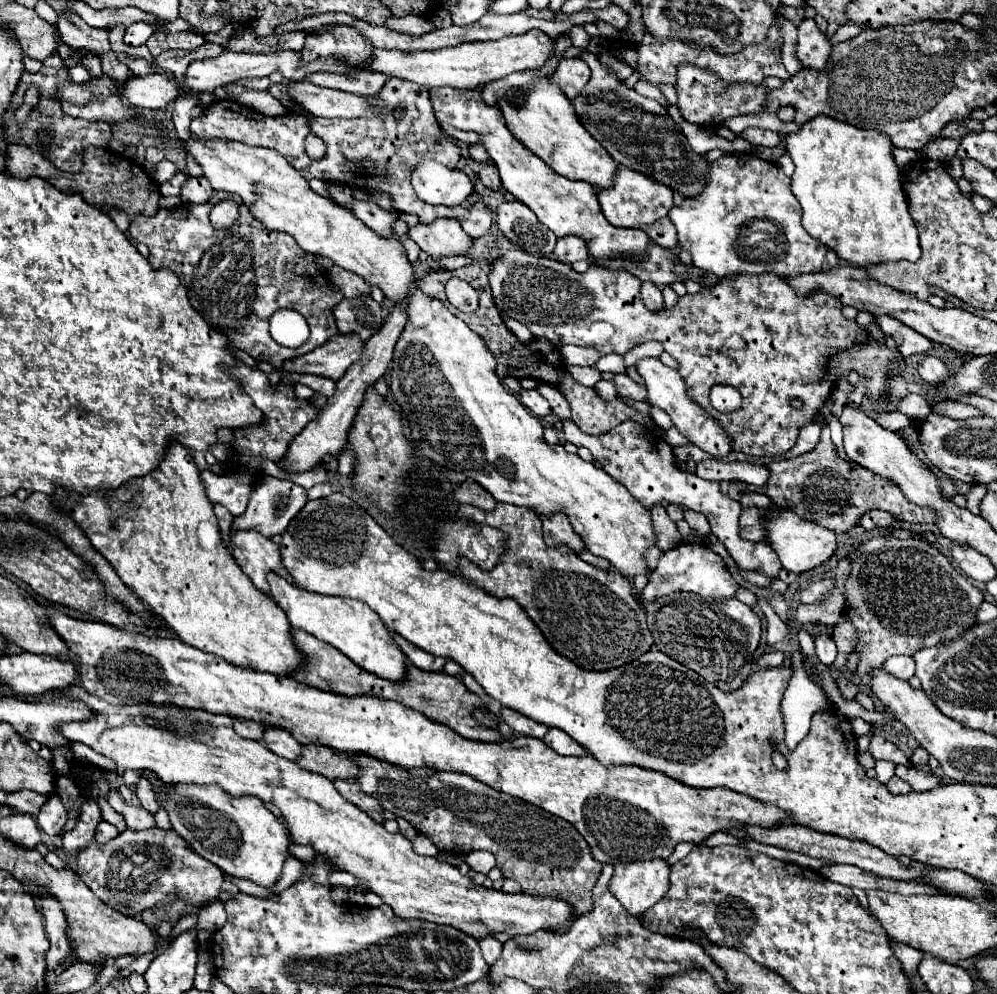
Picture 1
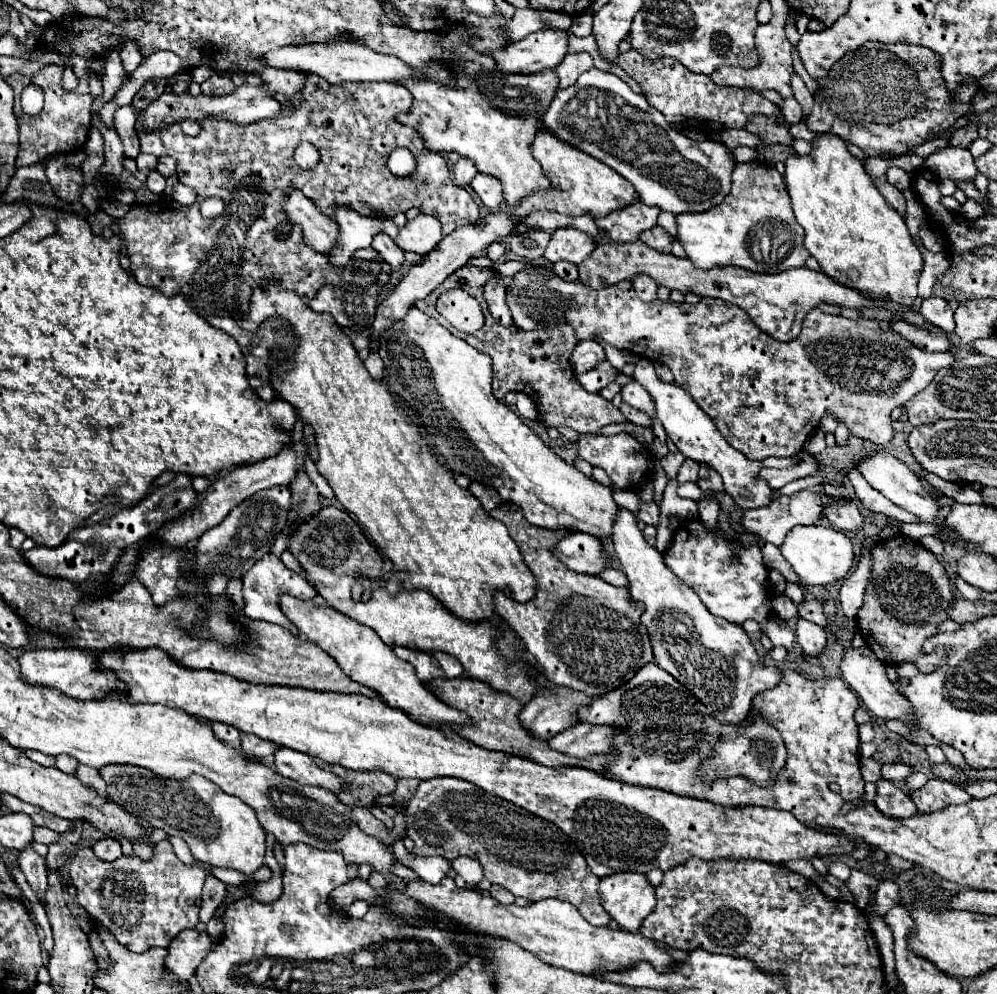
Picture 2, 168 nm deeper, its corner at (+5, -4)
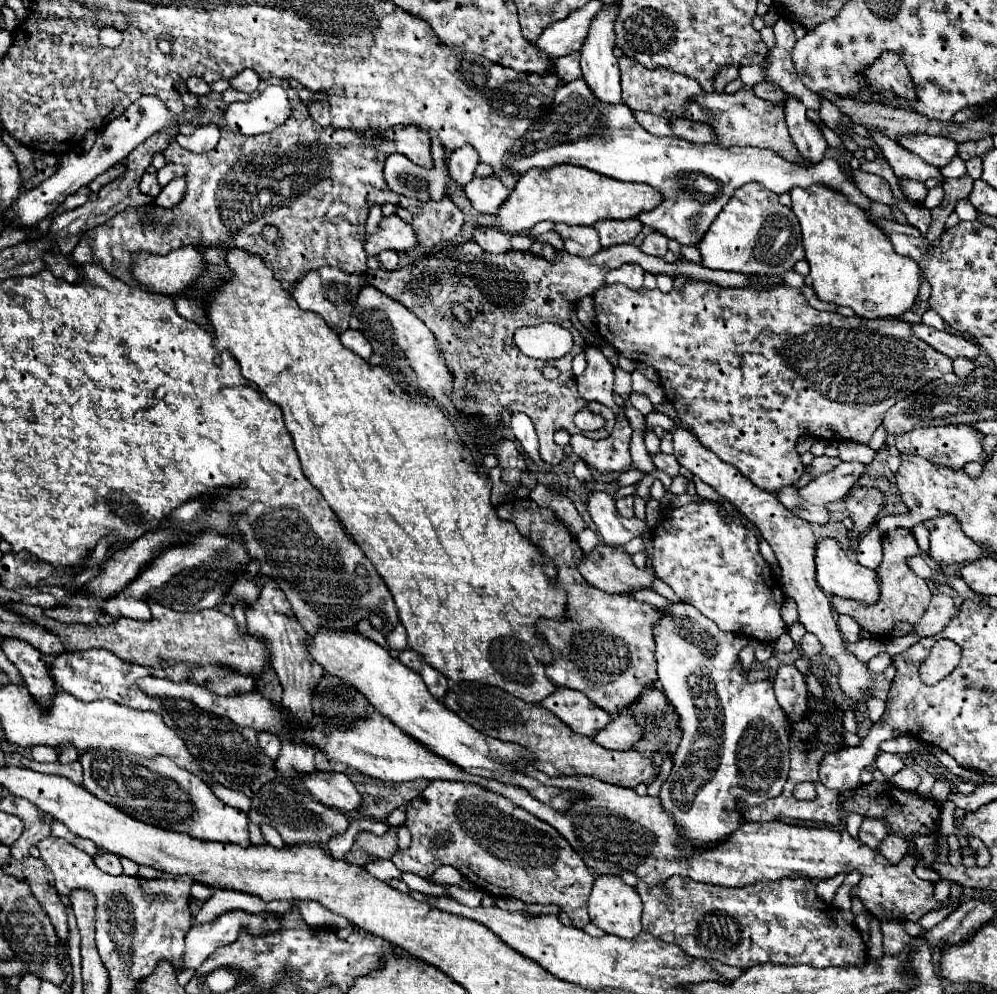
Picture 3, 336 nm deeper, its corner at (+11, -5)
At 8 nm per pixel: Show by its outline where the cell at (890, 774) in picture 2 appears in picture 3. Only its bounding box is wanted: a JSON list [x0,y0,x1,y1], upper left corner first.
[890,767,920,791]

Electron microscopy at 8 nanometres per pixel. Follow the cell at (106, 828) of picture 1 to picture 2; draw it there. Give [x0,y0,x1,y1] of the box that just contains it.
[92,838,122,862]

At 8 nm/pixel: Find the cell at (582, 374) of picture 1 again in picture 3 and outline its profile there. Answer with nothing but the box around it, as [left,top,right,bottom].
[576,347,624,415]

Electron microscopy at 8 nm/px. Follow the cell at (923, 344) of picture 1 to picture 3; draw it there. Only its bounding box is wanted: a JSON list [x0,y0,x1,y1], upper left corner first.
[912,323,980,359]

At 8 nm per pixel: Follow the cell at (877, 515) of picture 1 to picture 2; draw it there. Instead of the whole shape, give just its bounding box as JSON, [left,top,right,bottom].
[822,475,864,532]

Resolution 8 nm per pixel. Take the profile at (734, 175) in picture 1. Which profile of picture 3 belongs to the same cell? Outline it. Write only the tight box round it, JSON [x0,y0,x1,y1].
[698,183,804,275]

